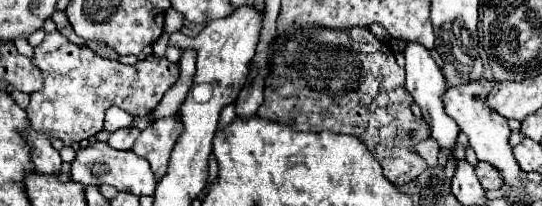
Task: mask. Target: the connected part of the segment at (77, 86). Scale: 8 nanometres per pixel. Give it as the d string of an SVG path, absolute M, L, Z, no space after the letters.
M59 31L47 33L43 43L33 49L33 65L43 75L45 89L31 93L31 103L25 109L29 117L29 133L25 141L31 145L31 161L39 173L61 173L61 157L49 143L49 135L59 137L65 145L91 139L103 129L103 115L111 105L121 107L133 117L149 115L165 91L179 79L179 65L165 57L147 55L135 65L105 61L87 47L79 47Z

